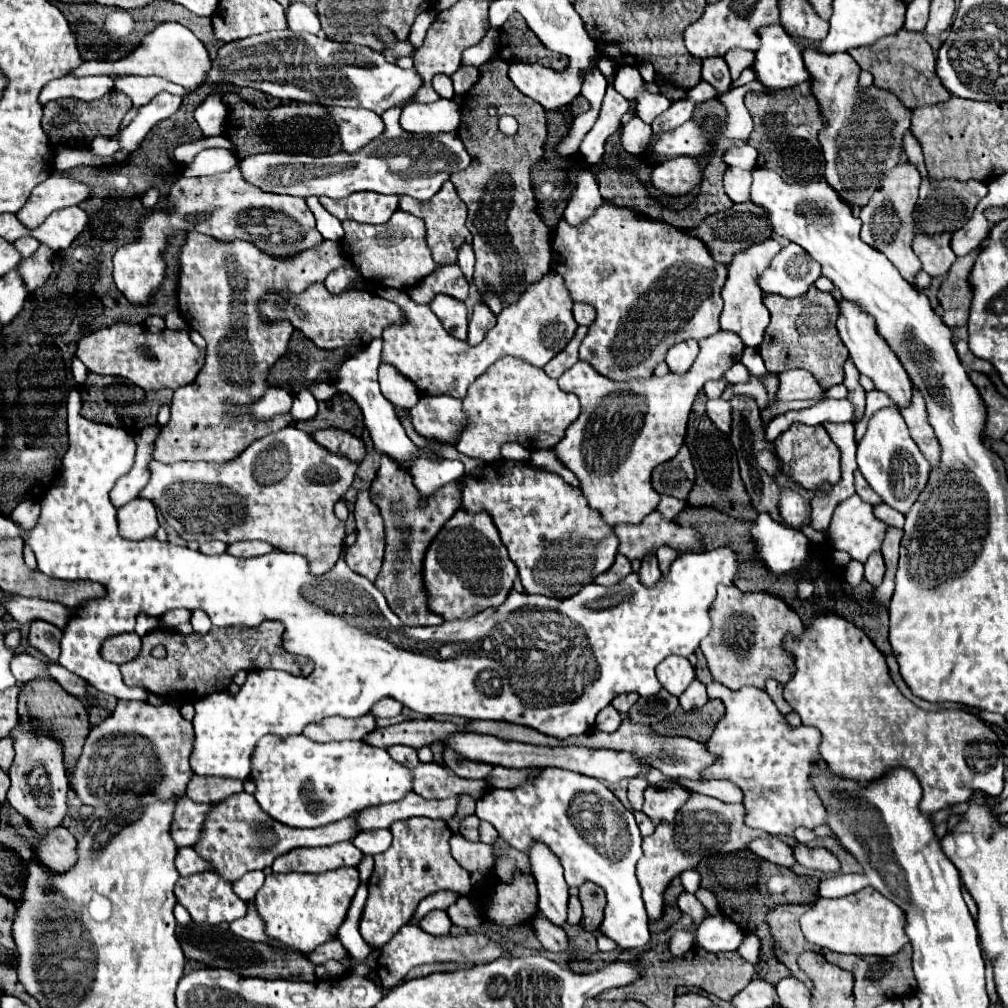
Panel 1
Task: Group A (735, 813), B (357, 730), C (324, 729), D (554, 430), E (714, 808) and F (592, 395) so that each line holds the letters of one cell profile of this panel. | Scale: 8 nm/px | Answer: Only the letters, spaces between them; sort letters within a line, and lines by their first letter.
A E
B C
D
F

